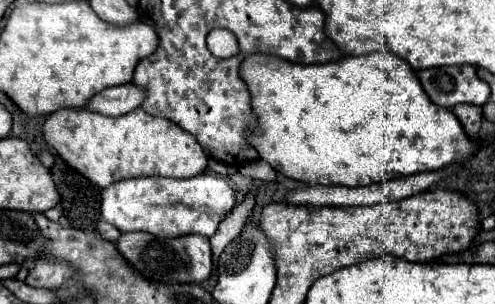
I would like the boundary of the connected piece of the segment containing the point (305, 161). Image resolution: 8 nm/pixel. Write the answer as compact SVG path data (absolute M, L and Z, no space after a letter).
M372 52L368 56L346 56L340 62L328 62L328 64L292 64L284 62L282 58L270 56L270 54L252 54L248 56L242 66L240 66L242 78L248 82L248 90L252 94L252 110L256 110L256 116L260 116L260 134L252 138L252 144L256 146L258 154L262 160L266 160L274 170L286 174L288 178L306 182L306 184L340 184L340 186L364 186L364 184L374 184L374 182L388 182L392 178L402 178L402 176L412 176L418 172L436 172L444 170L448 166L464 166L470 156L478 152L478 144L466 136L464 128L460 126L458 118L452 114L452 110L436 106L430 102L430 98L424 94L416 71L398 56L384 54L384 52Z

